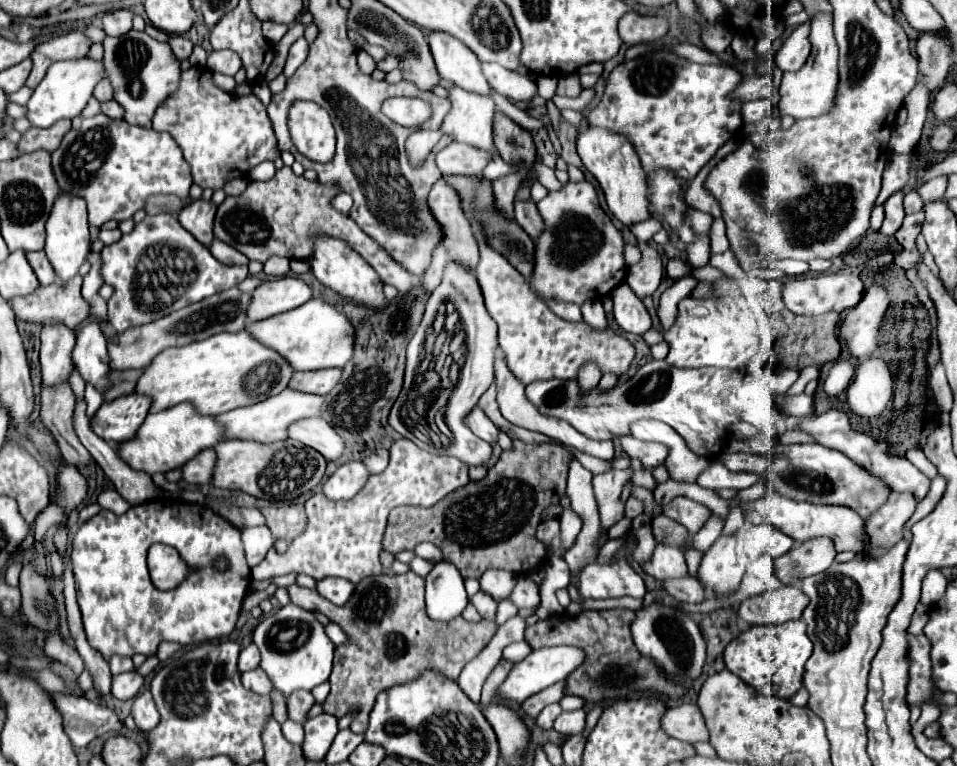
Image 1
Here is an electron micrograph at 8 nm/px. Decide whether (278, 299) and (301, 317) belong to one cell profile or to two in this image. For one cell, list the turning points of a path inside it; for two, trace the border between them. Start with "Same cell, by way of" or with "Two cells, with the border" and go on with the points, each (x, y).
Two cells, with the border (249, 321), (259, 322), (264, 320), (264, 318), (271, 318), (276, 314), (303, 306), (306, 302), (313, 299)

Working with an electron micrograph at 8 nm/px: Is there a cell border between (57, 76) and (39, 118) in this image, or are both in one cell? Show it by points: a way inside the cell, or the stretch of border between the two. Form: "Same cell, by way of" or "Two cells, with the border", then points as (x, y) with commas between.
Same cell, by way of (56, 113)

